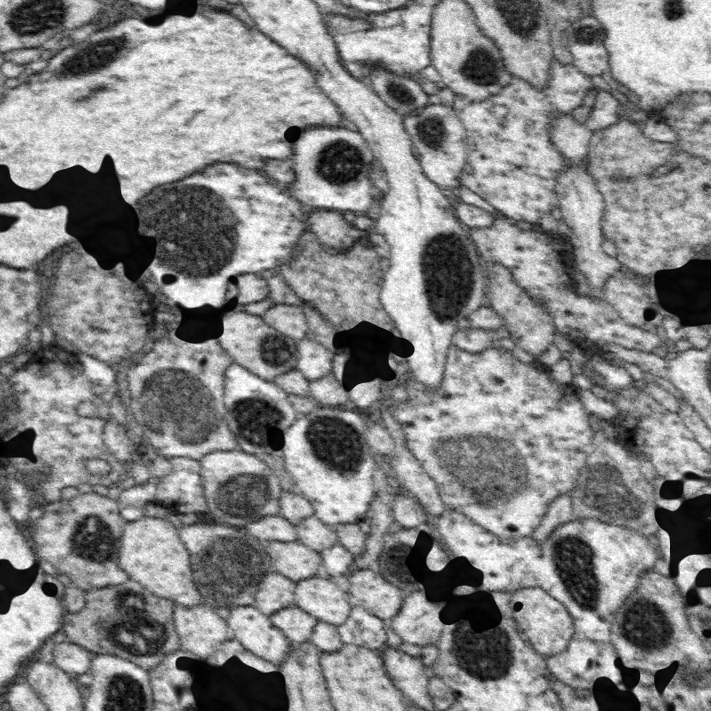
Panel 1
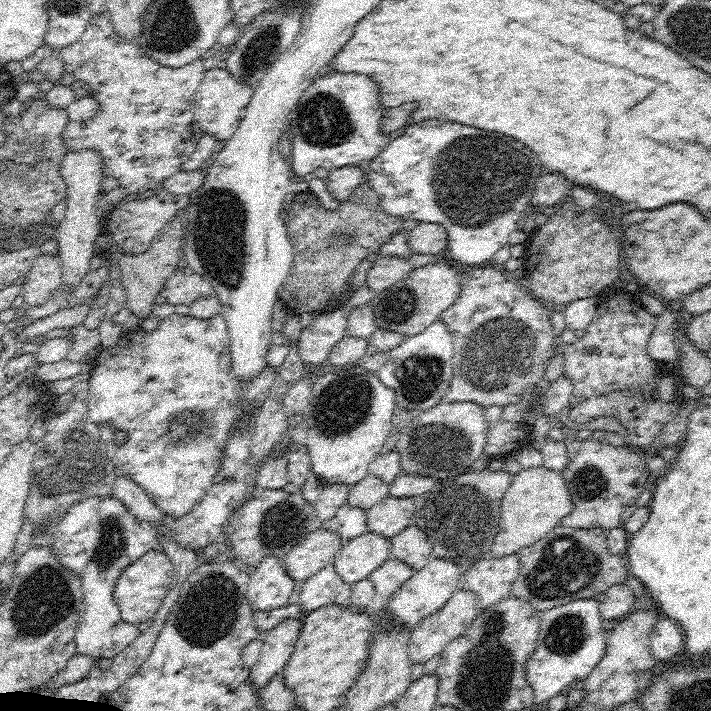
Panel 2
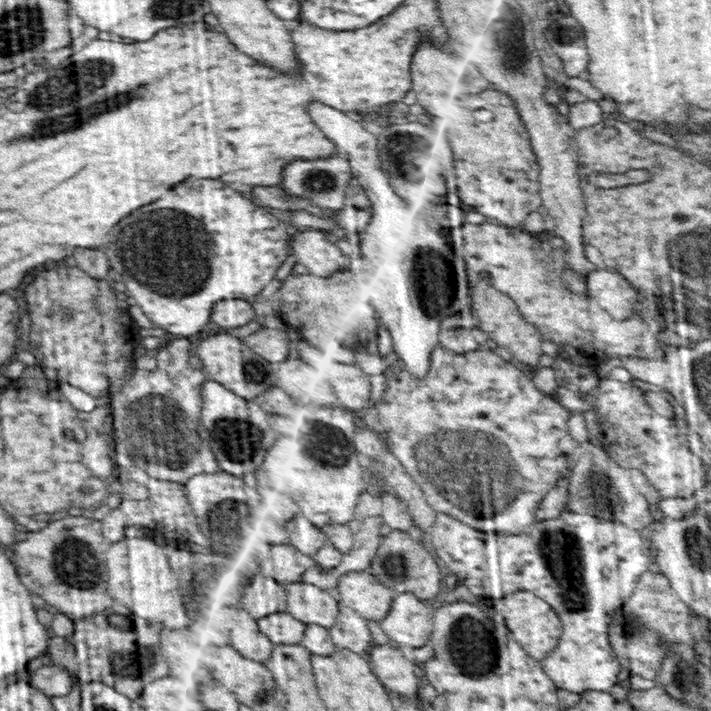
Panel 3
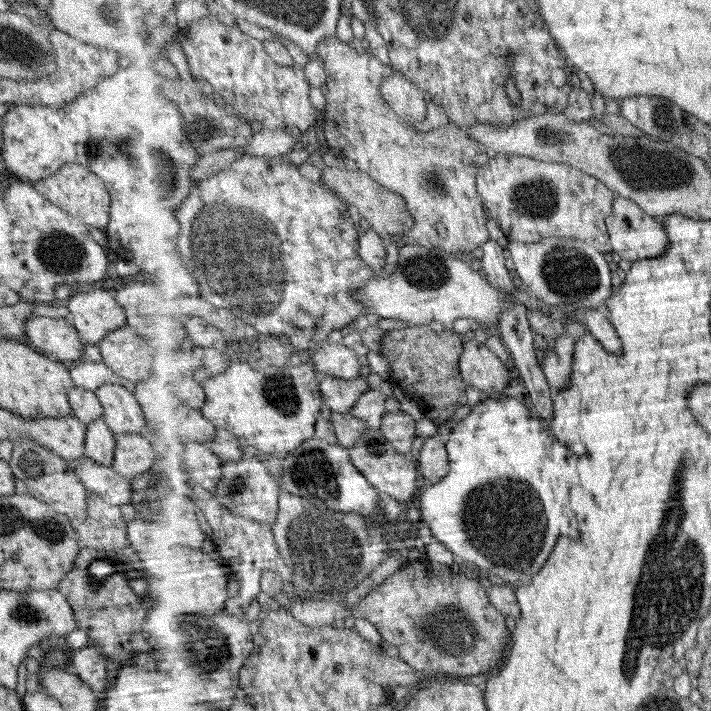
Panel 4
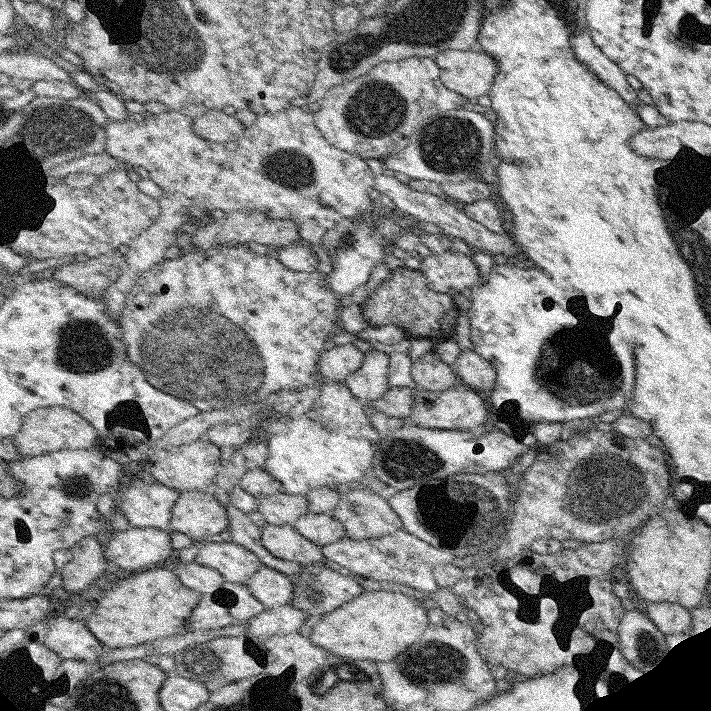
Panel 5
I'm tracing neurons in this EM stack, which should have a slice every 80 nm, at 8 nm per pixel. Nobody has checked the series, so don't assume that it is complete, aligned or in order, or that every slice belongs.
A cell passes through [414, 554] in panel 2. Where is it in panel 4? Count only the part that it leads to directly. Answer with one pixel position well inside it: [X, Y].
[132, 457]

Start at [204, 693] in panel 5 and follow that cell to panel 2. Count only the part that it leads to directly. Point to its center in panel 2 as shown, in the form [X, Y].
[420, 697]

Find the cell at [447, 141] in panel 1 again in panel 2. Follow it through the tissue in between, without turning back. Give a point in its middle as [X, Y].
[220, 99]

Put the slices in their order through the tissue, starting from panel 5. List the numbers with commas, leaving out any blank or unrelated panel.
5, 4, 3, 1, 2

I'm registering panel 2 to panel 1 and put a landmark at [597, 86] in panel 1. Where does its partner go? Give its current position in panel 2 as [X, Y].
[64, 55]

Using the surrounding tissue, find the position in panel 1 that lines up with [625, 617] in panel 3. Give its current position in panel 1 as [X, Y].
[632, 614]

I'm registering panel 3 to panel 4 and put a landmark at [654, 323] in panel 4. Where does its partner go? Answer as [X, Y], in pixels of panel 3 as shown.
[347, 78]

